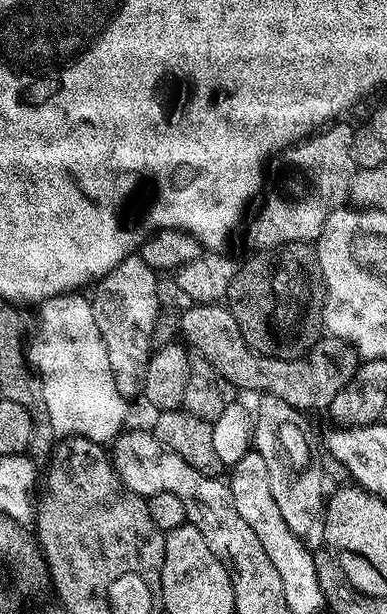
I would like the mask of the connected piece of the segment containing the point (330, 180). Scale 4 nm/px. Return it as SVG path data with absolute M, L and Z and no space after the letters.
M331 123L286 146L269 166L264 189L270 194L261 198L262 206L246 229L246 237L254 251L265 251L293 241L317 242L331 211L347 204L356 168L353 157L356 129L354 125L338 124L342 123Z

